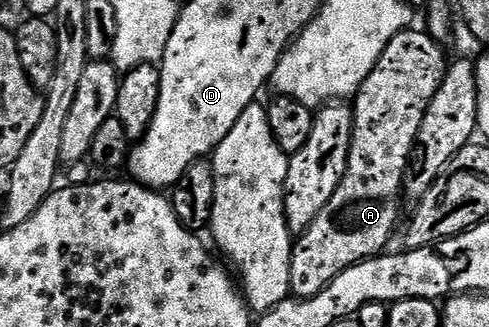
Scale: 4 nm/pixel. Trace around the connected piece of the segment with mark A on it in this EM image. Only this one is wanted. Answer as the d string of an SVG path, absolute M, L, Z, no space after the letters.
M408 27L402 29L385 47L381 59L377 59L377 67L361 83L359 92L353 98L353 131L349 159L345 167L345 175L333 191L333 199L325 203L321 213L309 223L304 233L294 238L291 247L291 266L289 267L289 283L291 297L312 297L317 295L341 271L353 267L370 257L380 256L388 248L391 232L399 221L399 196L405 193L405 178L411 154L415 148L415 140L419 134L421 123L425 119L425 111L437 91L441 87L441 79L447 74L448 58L443 58L444 46L431 38L431 34L422 28Z

